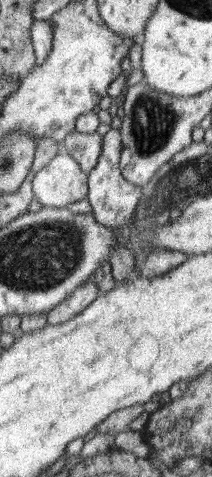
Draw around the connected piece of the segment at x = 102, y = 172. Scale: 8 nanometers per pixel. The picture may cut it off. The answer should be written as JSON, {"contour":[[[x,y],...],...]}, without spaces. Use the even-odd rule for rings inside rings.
{"contour":[[[112,127],[102,141],[102,152],[100,152],[98,164],[88,176],[87,198],[92,206],[93,217],[97,223],[108,227],[124,228],[126,225],[139,221],[137,209],[143,193],[140,188],[126,182],[126,179],[122,177],[119,169],[122,151],[121,132],[116,127]]]}

